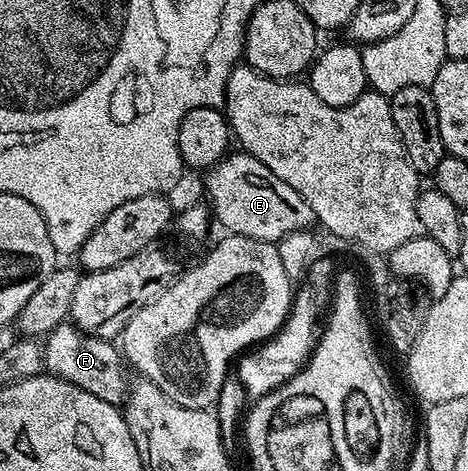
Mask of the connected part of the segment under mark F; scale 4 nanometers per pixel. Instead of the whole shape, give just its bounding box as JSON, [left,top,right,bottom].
[42,322,128,406]

